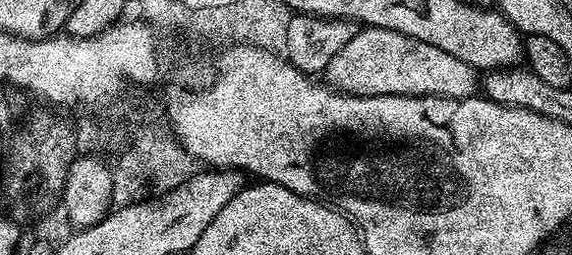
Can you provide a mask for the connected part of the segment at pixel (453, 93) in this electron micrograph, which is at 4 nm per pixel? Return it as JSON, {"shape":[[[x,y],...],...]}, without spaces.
{"shape":[[[365,26],[358,29],[354,38],[344,46],[343,52],[339,52],[331,60],[331,64],[323,72],[323,78],[326,78],[324,81],[334,91],[353,94],[357,98],[394,94],[408,98],[460,100],[474,97],[479,90],[479,71],[459,56],[451,56],[451,52],[443,52],[443,48],[435,48],[435,44],[423,44],[423,40],[415,40],[403,32],[391,32],[387,28],[378,26]]]}

